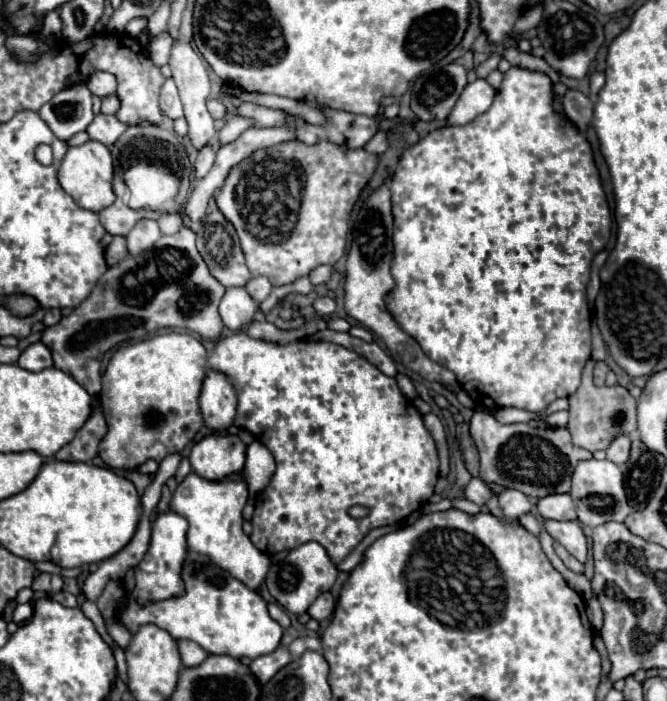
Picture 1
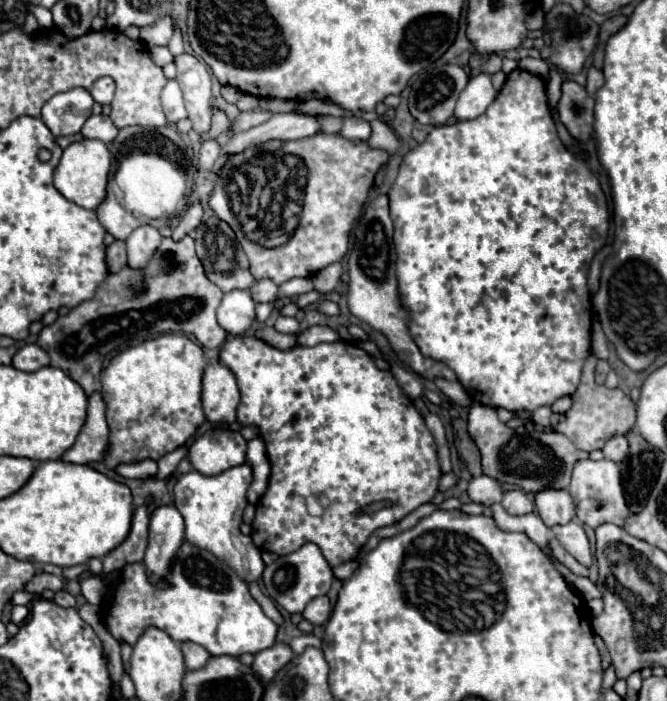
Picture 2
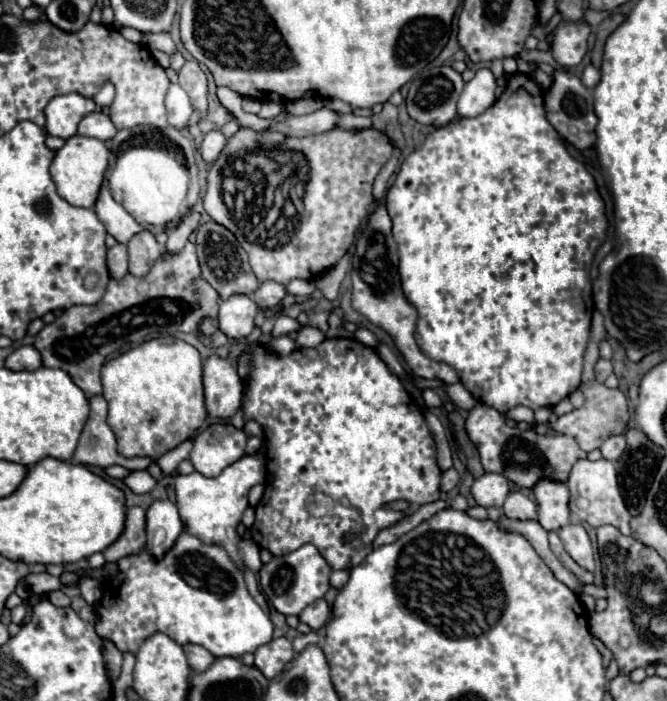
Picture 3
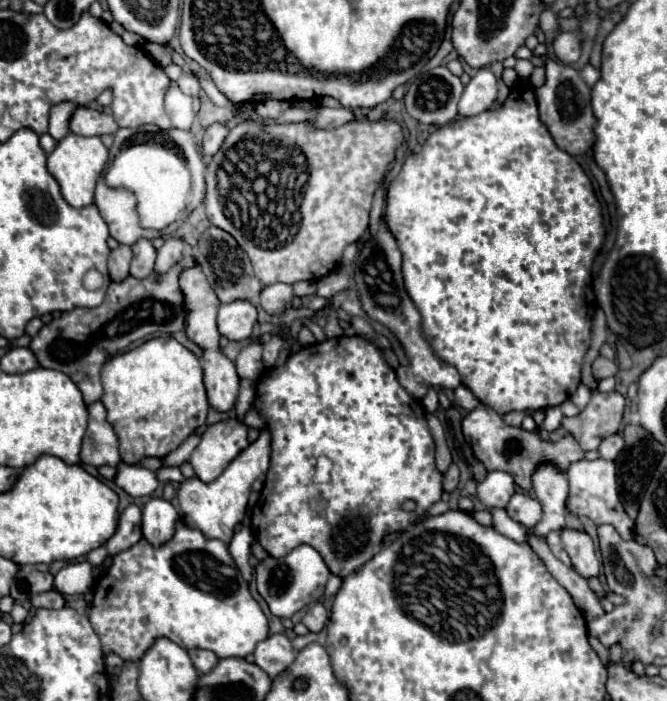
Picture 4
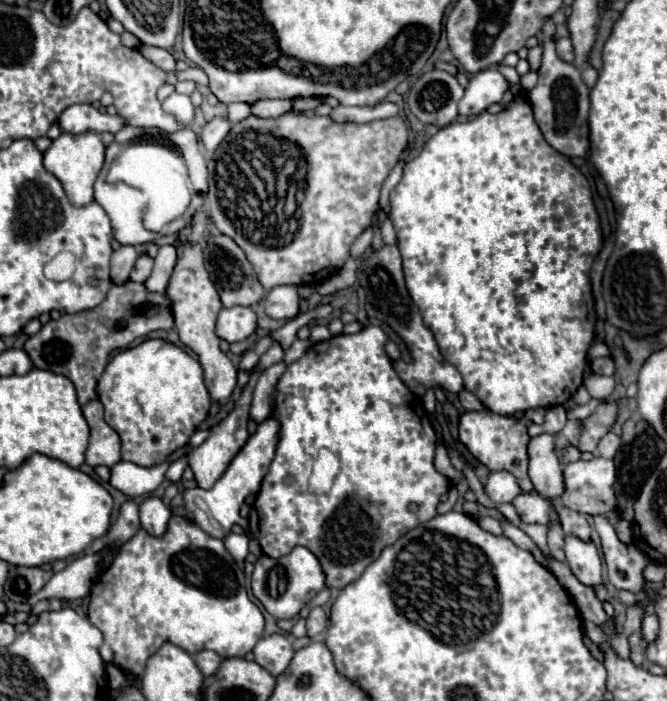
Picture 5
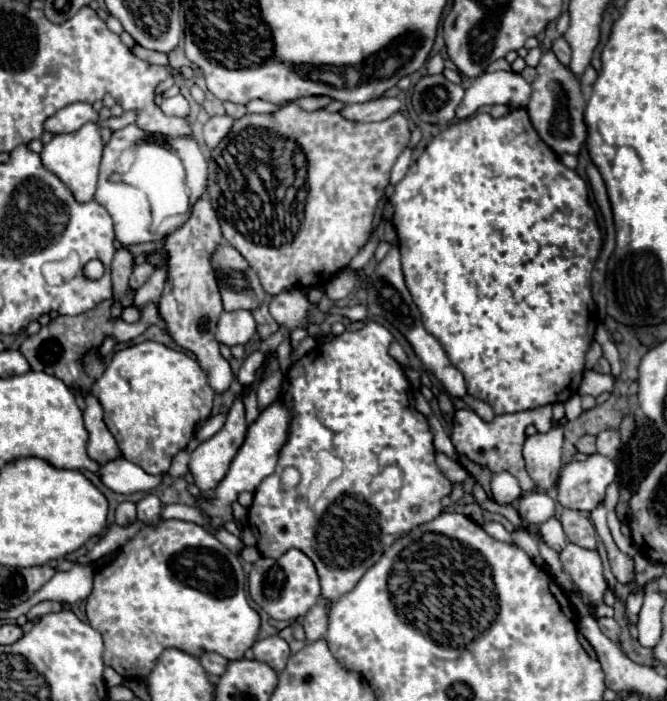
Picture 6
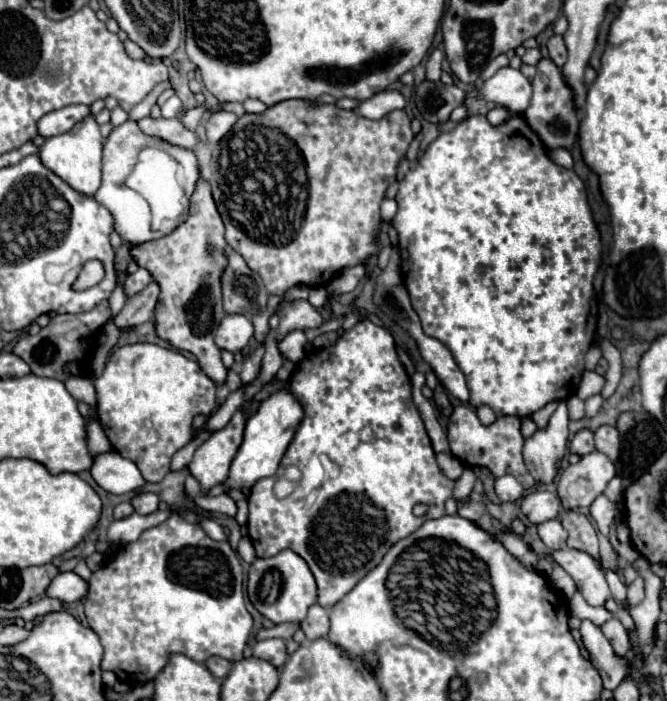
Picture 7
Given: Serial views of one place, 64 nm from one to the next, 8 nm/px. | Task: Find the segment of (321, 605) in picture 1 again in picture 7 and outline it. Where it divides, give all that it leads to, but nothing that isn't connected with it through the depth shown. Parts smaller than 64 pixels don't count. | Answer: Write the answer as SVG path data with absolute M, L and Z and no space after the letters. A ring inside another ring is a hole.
M314 604L308 610L308 616L302 620L302 630L308 640L316 640L328 634L328 610L324 610L320 604Z

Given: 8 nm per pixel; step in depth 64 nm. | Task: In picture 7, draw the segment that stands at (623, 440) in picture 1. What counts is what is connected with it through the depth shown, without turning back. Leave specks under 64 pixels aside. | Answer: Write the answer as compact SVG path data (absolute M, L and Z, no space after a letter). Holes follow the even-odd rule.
M600 426L594 432L594 440L596 440L596 450L604 452L610 460L618 458L620 452L620 434L614 426Z

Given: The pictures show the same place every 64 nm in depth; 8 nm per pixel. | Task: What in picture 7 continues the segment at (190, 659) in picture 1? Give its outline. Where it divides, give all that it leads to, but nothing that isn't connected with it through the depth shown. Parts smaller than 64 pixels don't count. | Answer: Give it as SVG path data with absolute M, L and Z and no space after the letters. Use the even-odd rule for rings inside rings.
M210 656L208 660L206 660L206 668L212 672L212 676L214 678L224 678L224 676L228 676L228 672L230 672L230 668L232 668L232 662L230 660L224 660L224 658L220 658L220 656Z

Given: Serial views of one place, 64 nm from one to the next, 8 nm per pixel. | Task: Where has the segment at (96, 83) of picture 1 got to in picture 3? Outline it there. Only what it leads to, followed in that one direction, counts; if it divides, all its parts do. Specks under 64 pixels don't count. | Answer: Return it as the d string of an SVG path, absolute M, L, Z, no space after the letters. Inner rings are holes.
M104 82L104 84L100 86L100 90L96 92L96 96L94 96L94 102L96 102L98 106L110 106L112 100L114 100L114 86L112 86L110 82Z

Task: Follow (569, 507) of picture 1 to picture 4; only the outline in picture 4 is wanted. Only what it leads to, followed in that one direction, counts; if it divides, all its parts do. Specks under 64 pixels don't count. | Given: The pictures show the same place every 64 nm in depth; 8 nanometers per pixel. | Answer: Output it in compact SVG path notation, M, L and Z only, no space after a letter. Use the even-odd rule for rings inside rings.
M542 464L536 468L534 476L534 494L544 508L542 520L534 526L538 536L546 536L550 530L562 530L566 520L566 498L568 498L568 480L552 464Z

